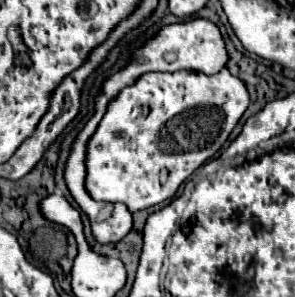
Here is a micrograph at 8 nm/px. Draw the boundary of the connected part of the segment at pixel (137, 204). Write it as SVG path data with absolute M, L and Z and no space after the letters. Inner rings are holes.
M228 70L220 74L206 76L202 72L154 72L138 78L134 86L128 86L118 94L118 98L110 104L110 110L102 118L102 126L98 126L94 138L90 138L88 146L88 178L86 186L94 200L104 202L122 202L130 208L130 212L138 212L166 200L172 200L190 174L200 168L206 160L210 160L228 140L232 130L238 126L240 118L250 106L250 94L240 78L234 78ZM186 116L178 126L176 120ZM168 170L166 184L160 182L160 172Z

